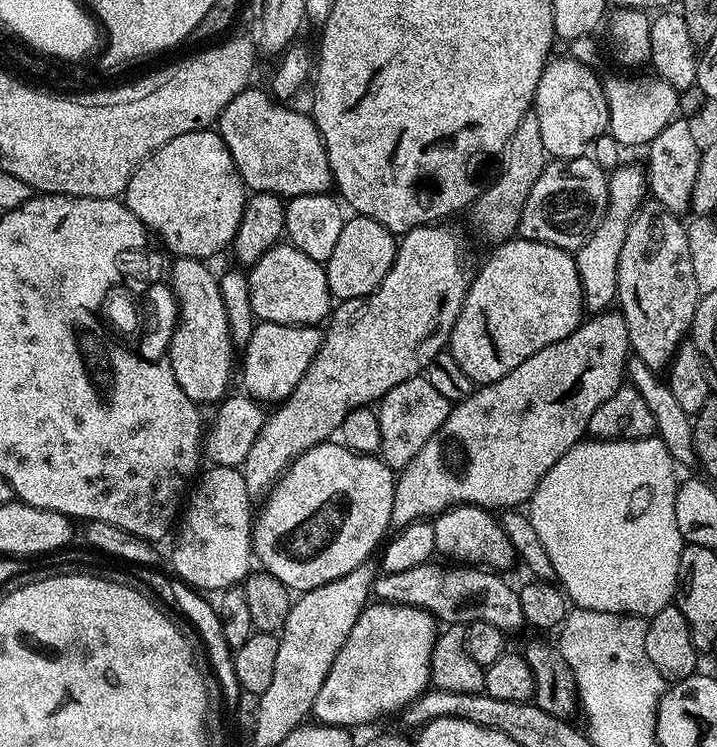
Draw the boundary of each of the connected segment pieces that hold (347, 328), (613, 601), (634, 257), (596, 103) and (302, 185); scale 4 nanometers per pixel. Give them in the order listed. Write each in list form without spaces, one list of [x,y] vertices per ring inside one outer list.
[[[425,226],[423,228],[415,228],[409,232],[403,233],[399,237],[396,246],[396,257],[390,266],[390,270],[386,274],[386,278],[382,278],[382,282],[369,296],[362,298],[350,298],[349,300],[339,301],[333,307],[330,313],[330,319],[327,321],[326,327],[323,329],[324,341],[318,350],[318,354],[314,358],[314,362],[310,362],[310,370],[306,370],[306,374],[302,374],[302,382],[298,382],[298,386],[292,391],[292,395],[285,400],[281,400],[279,404],[271,411],[271,414],[265,419],[262,430],[258,434],[258,438],[254,438],[254,446],[250,446],[250,454],[246,454],[242,465],[242,471],[246,480],[246,489],[252,498],[258,496],[267,497],[271,493],[277,480],[283,476],[284,471],[289,468],[292,462],[306,450],[310,450],[314,446],[325,443],[331,434],[339,433],[344,415],[355,408],[375,405],[387,392],[394,390],[394,386],[398,386],[398,382],[406,382],[412,376],[419,376],[427,369],[428,363],[434,359],[438,353],[445,351],[448,336],[452,333],[454,322],[460,313],[460,307],[464,305],[464,299],[468,293],[468,287],[472,284],[474,277],[474,264],[468,260],[464,260],[464,240],[452,228],[444,228],[448,226]]]
[[[653,434],[637,440],[598,440],[585,438],[576,444],[554,466],[550,466],[548,473],[538,482],[531,500],[526,505],[528,520],[532,523],[532,532],[536,535],[535,543],[546,553],[550,554],[550,566],[554,566],[556,580],[563,588],[569,601],[575,607],[586,610],[598,610],[610,614],[623,616],[642,616],[651,618],[658,614],[658,610],[669,607],[676,594],[676,579],[678,578],[678,558],[684,549],[684,540],[678,534],[678,522],[674,522],[674,498],[678,483],[678,465],[673,460],[670,450],[660,441],[660,437]]]
[[[646,200],[628,224],[619,255],[617,303],[627,324],[629,349],[635,359],[645,362],[646,366],[657,372],[663,371],[671,363],[673,354],[691,331],[693,316],[701,297],[692,269],[687,227],[679,220],[675,213],[666,210],[660,203]]]
[[[573,56],[551,59],[545,65],[535,90],[532,111],[538,118],[541,127],[543,148],[551,159],[573,160],[575,157],[585,155],[588,146],[602,134],[607,133],[609,124],[609,106],[606,102],[601,77],[597,77],[585,61],[577,60]]]
[[[255,86],[243,88],[226,102],[218,121],[220,137],[226,142],[226,150],[230,150],[230,158],[234,158],[245,189],[285,198],[328,192],[333,187],[332,171],[311,115],[282,108],[264,92]]]

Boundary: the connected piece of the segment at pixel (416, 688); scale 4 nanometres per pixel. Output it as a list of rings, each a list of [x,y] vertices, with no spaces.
[[[369,603],[363,614],[354,622],[350,638],[338,650],[318,698],[314,698],[312,716],[321,724],[333,724],[336,728],[351,729],[352,724],[368,724],[379,716],[399,713],[410,702],[414,702],[432,683],[432,651],[436,645],[438,621],[425,608],[408,608],[405,604]]]

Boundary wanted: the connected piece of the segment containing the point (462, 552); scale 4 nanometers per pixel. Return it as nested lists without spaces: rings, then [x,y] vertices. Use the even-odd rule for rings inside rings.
[[[460,504],[456,508],[448,508],[431,521],[434,526],[434,542],[437,553],[442,557],[453,556],[453,561],[463,562],[468,566],[483,566],[488,570],[505,570],[518,560],[517,545],[512,545],[504,528],[495,520],[493,513],[487,508],[479,508],[473,504]]]

